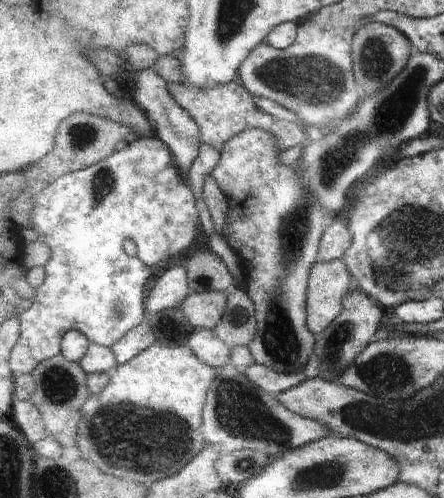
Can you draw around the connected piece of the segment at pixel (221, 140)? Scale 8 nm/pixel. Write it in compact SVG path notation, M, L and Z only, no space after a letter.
M240 80L217 86L217 88L197 88L193 84L181 82L171 84L171 90L175 99L197 120L201 128L202 143L215 146L215 150L223 152L223 148L233 138L247 130L267 129L277 138L277 144L281 146L281 150L283 150L283 146L287 146L287 151L281 154L281 160L287 166L296 163L300 158L300 147L297 144L301 144L305 140L305 132L303 132L305 125L301 121L280 120L261 110L257 105L258 98L255 98Z

